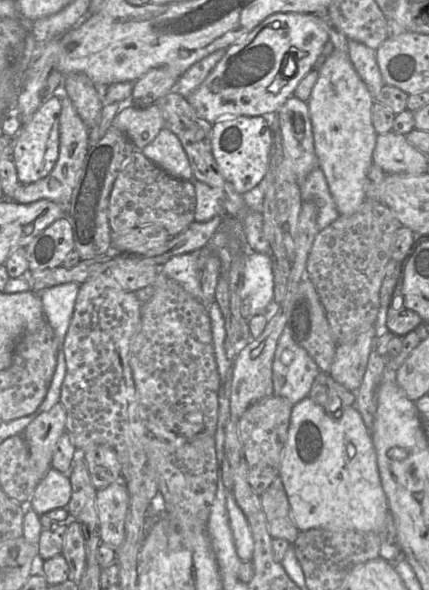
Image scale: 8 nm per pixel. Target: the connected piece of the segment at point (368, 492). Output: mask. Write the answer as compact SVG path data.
M309 397L296 403L291 413L279 477L288 497L291 517L300 532L324 529L379 533L387 522L389 509L379 475L377 452L370 430L354 405L347 407L340 418L334 418Z

